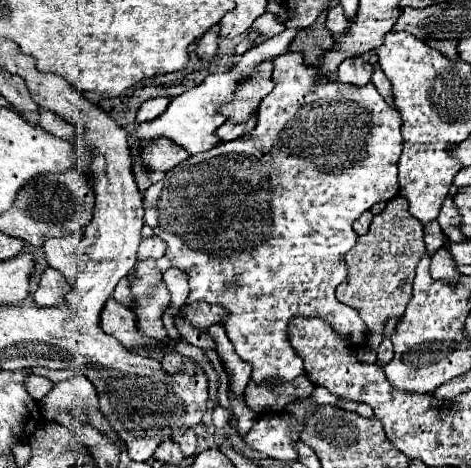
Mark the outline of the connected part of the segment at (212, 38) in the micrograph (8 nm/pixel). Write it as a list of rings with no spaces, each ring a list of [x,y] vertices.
[[[213,30],[205,32],[205,34],[197,40],[195,52],[197,52],[197,56],[199,56],[201,60],[211,60],[211,58],[215,56],[215,52],[217,52],[217,34],[215,34]]]

